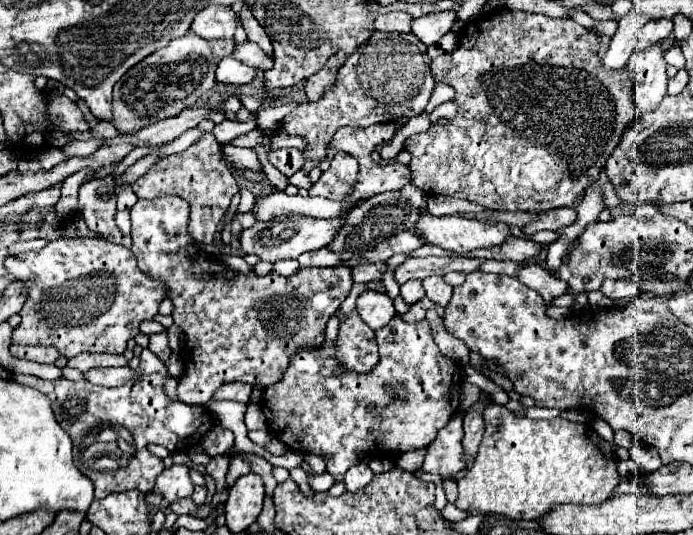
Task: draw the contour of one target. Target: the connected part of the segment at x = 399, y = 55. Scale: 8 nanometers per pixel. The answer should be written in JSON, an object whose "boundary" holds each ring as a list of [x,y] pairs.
{"boundary":[[[373,32],[373,36],[365,44],[361,44],[351,56],[347,56],[345,64],[339,68],[339,72],[335,76],[335,84],[325,88],[323,96],[317,102],[301,104],[289,116],[285,116],[279,126],[279,132],[289,134],[289,136],[301,136],[305,140],[305,148],[301,150],[303,158],[305,158],[303,170],[311,170],[327,158],[331,136],[335,134],[335,130],[339,126],[367,128],[371,124],[393,122],[393,120],[401,120],[403,116],[413,118],[413,116],[421,114],[425,110],[425,106],[431,98],[431,92],[433,92],[433,86],[435,86],[429,64],[431,64],[431,58],[427,56],[427,46],[421,40],[417,40],[415,34],[411,34],[411,32],[407,32],[407,34]]]}

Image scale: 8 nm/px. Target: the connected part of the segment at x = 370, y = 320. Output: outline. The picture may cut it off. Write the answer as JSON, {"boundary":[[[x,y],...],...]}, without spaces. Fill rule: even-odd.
{"boundary":[[[373,290],[363,292],[357,298],[357,312],[371,330],[385,328],[397,316],[393,300],[387,294],[379,294]]]}

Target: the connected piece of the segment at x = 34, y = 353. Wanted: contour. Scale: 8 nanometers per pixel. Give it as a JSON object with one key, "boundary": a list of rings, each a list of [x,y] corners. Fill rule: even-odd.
{"boundary":[[[11,346],[11,354],[39,364],[55,364],[59,358],[59,352],[53,346]]]}

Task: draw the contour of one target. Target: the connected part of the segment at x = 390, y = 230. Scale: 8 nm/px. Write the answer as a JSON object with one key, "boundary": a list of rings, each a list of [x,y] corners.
{"boundary":[[[385,192],[385,194],[377,194],[365,202],[361,202],[359,206],[355,206],[343,220],[343,226],[339,228],[339,232],[335,234],[335,238],[331,240],[329,248],[331,252],[335,252],[341,260],[349,260],[355,256],[363,256],[367,254],[371,248],[375,248],[375,244],[379,244],[381,240],[395,236],[401,230],[411,230],[415,226],[415,222],[419,220],[417,212],[413,212],[413,208],[409,208],[409,204],[405,204],[405,200],[401,200],[399,192]]]}

